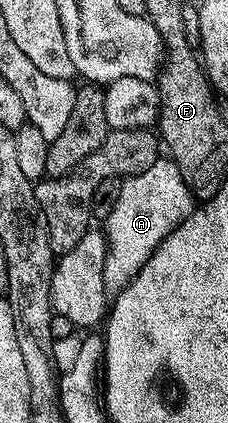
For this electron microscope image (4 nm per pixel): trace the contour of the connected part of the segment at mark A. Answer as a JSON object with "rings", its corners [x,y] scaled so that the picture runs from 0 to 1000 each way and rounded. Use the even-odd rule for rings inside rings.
{"rings":[[[702,376],[649,395],[649,404],[614,404],[614,414],[548,421],[526,442],[526,470],[509,470],[509,489],[491,489],[491,508],[456,527],[465,553],[465,610],[456,612],[456,669],[465,690],[513,697],[570,671],[610,641],[649,622],[649,612],[719,574],[719,565],[860,489],[860,468],[838,456],[825,433],[807,433],[807,414],[789,414],[789,395],[772,395],[759,376]]]}

